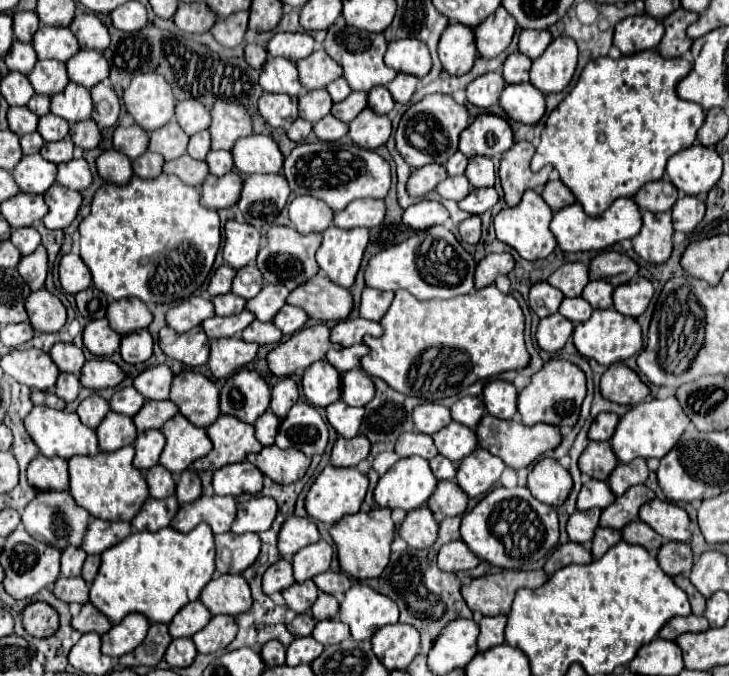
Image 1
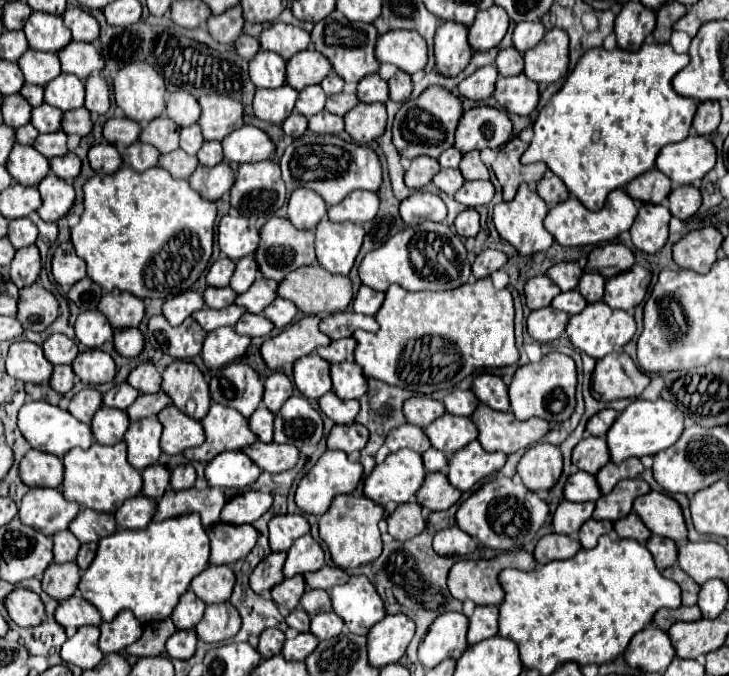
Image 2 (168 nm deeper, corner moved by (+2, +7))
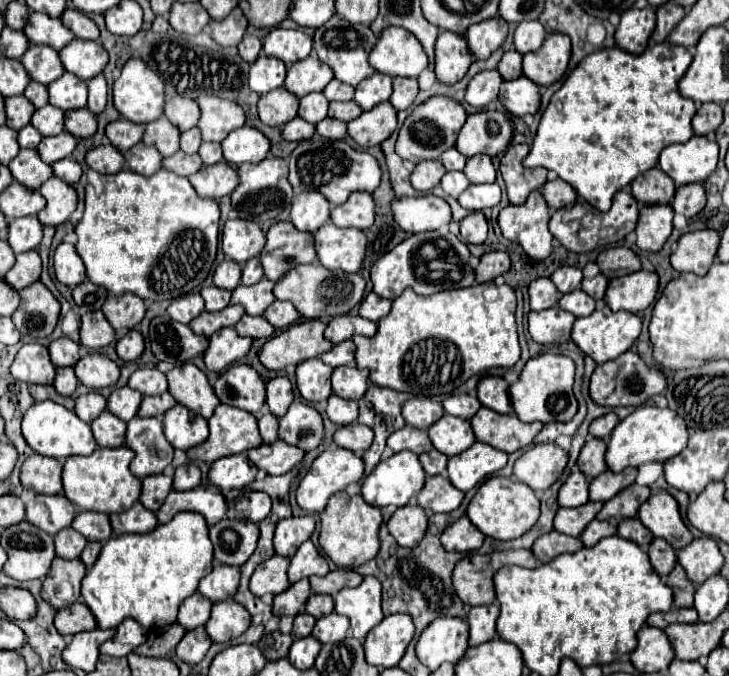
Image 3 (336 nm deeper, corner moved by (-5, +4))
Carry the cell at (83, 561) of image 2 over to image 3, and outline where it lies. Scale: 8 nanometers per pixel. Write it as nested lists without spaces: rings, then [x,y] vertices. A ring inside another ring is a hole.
[[[89,542],[89,544],[85,546],[85,550],[83,550],[83,554],[81,554],[81,560],[83,560],[83,564],[87,566],[87,570],[95,564],[99,552],[101,552],[101,544],[99,544],[99,542]]]

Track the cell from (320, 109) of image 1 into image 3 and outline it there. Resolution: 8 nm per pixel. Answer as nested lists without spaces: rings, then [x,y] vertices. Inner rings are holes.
[[[311,92],[301,98],[299,116],[311,124],[317,124],[323,118],[327,118],[327,108],[329,108],[329,100],[321,92]]]

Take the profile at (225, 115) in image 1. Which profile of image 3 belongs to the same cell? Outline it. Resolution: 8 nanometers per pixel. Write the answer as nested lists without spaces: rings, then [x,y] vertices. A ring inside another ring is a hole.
[[[199,96],[201,108],[199,128],[205,142],[223,142],[227,134],[239,126],[245,126],[245,112],[237,102],[227,102],[215,96]]]

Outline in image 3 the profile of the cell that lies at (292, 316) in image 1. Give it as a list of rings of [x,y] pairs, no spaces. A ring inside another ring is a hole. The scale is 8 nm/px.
[[[281,300],[273,302],[273,304],[265,310],[263,316],[265,316],[277,330],[283,330],[283,328],[287,328],[287,326],[291,326],[291,324],[295,324],[295,322],[299,320],[299,312],[295,310],[295,306],[293,306],[291,302],[281,302]]]

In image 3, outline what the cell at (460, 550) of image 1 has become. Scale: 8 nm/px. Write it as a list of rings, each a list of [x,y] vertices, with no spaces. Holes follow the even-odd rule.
[[[461,516],[441,534],[441,544],[445,550],[467,554],[481,548],[483,534],[469,522],[467,516]]]

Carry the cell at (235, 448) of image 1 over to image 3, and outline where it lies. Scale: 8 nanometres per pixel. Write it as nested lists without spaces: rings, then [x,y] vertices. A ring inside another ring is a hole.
[[[219,404],[215,408],[215,414],[209,418],[209,430],[211,434],[207,442],[187,450],[191,460],[203,460],[211,464],[223,456],[239,454],[263,444],[257,430],[257,418],[227,404]]]

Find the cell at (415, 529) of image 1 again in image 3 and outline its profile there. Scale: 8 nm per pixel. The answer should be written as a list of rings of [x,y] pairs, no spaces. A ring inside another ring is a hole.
[[[407,504],[407,506],[395,510],[391,520],[387,522],[387,528],[389,528],[391,536],[395,536],[399,546],[413,548],[423,540],[423,536],[427,532],[427,516],[421,506]]]

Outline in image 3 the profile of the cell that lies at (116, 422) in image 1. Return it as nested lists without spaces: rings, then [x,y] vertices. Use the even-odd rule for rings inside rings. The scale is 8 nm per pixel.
[[[105,410],[99,418],[95,418],[91,422],[91,428],[93,428],[93,436],[101,448],[119,448],[125,444],[127,424],[121,418],[117,418],[115,414],[111,414],[109,410]]]

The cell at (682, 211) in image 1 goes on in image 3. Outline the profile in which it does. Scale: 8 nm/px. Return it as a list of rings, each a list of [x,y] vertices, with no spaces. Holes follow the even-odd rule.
[[[699,182],[679,186],[673,198],[673,210],[685,218],[693,218],[705,208],[705,190]]]

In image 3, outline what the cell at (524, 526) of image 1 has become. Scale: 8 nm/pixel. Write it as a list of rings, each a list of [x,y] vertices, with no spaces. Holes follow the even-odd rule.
[[[491,476],[487,482],[483,482],[467,506],[467,516],[473,522],[473,526],[479,528],[485,536],[495,540],[515,540],[523,536],[535,526],[539,514],[541,510],[535,492],[517,478],[503,476]]]

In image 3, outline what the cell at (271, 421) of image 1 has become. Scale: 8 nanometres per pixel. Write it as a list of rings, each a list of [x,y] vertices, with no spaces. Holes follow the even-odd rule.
[[[271,412],[259,418],[259,432],[265,444],[271,444],[277,440],[277,428],[279,428],[279,420]]]

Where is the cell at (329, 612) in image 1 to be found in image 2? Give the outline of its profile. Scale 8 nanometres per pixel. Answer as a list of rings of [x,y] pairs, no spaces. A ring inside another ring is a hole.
[[[308,589],[302,595],[300,605],[304,607],[304,611],[308,611],[308,615],[316,615],[320,611],[330,611],[332,609],[330,595],[328,595],[328,591],[322,591],[322,589]]]

